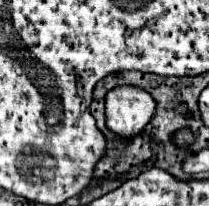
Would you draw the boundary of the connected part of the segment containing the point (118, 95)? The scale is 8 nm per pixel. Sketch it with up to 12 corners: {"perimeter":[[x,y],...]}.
{"perimeter":[[137,86],[105,98],[107,128],[123,140],[149,124],[153,98]]}

